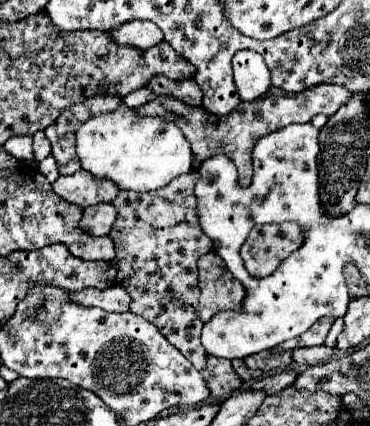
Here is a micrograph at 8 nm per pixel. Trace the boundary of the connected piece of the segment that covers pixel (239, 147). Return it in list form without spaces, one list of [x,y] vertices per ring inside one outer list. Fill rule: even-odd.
[[[319,84],[311,86],[311,90],[303,90],[299,94],[287,94],[285,90],[279,90],[277,86],[271,86],[263,98],[255,98],[255,102],[241,102],[231,114],[217,116],[207,112],[203,106],[189,106],[173,96],[157,96],[155,100],[135,108],[139,118],[145,116],[161,116],[171,122],[175,122],[183,136],[189,140],[193,150],[193,168],[197,168],[203,160],[207,160],[213,154],[227,154],[239,172],[239,186],[249,186],[253,178],[253,164],[251,164],[251,148],[255,140],[267,132],[279,130],[283,126],[295,124],[295,122],[309,122],[315,114],[331,116],[335,114],[353,94],[345,86],[335,84]]]

